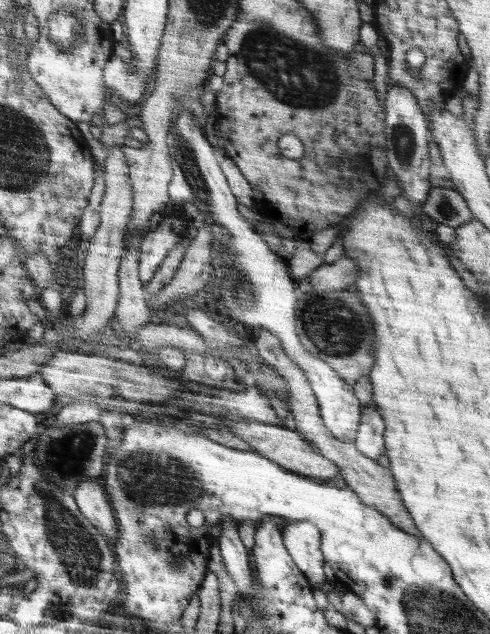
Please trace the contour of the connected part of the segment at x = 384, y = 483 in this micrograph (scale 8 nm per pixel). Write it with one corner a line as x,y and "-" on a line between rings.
258,329
252,333
256,351
266,363
276,368
278,374
282,374
288,380
289,399
288,411
292,413
296,429
302,437
315,446
321,455
333,461
338,468
341,469
341,475
346,484
357,492
358,497
372,508
376,508
381,515
391,520
402,531
409,532
410,535
417,536
422,539
422,532
418,531
413,517
410,516
408,509
405,507
404,501
401,499
401,492
397,490
397,480
393,477
389,467
382,467
377,461
365,457
360,451
357,451
354,444
343,443
342,440
336,439
329,428
325,426
324,420
321,418
320,405
317,403
316,393
310,384
306,373
288,355
285,348
282,347
282,341
278,339
278,335
274,335
272,331
266,329

